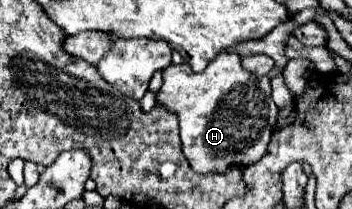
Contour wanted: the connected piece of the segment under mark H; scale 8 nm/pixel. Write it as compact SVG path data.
M220 53L216 61L210 61L202 73L194 73L188 63L170 65L162 71L162 87L156 93L156 105L162 105L170 113L178 115L182 153L190 167L200 173L226 173L230 165L252 165L264 157L270 137L274 133L274 123L278 107L270 95L270 85L260 85L260 79L240 67L240 55Z

